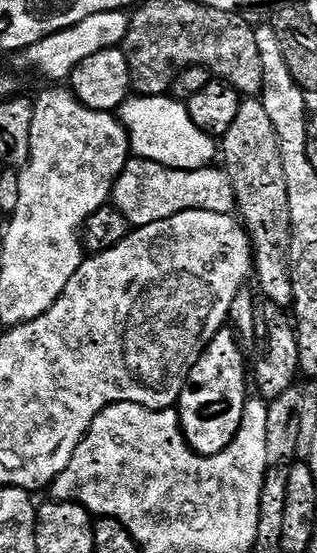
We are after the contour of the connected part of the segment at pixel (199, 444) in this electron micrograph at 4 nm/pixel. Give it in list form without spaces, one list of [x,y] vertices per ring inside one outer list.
[[[226,326],[217,332],[205,353],[199,358],[199,362],[195,362],[195,366],[190,370],[187,382],[181,391],[181,397],[175,405],[177,417],[181,419],[181,432],[185,435],[185,440],[189,443],[190,448],[198,456],[219,455],[221,451],[231,445],[236,432],[241,429],[247,395],[245,396],[245,356],[241,353],[240,346],[242,347],[232,327]]]

